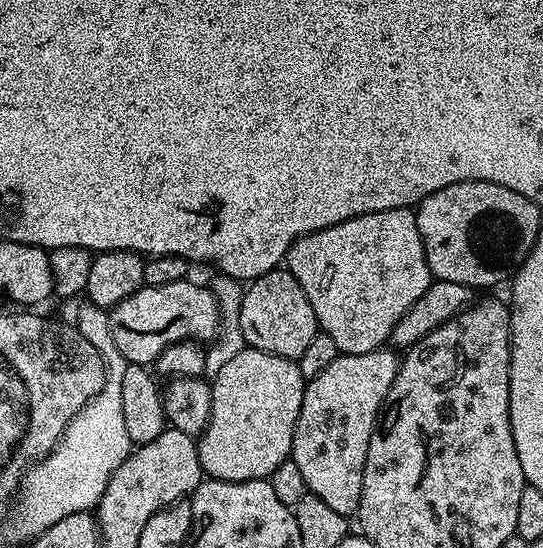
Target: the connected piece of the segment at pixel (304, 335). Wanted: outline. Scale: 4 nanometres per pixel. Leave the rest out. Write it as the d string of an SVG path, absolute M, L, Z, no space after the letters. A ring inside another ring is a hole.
M286 269L271 271L247 284L241 301L240 327L247 346L293 361L300 360L318 330L306 293Z

